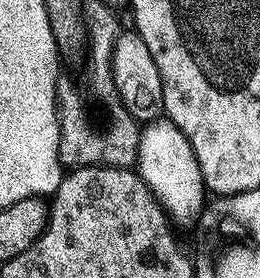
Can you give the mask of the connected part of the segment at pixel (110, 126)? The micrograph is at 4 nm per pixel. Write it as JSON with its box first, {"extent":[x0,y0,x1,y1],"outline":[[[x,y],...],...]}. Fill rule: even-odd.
{"extent":[57,29,139,168],"outline":[[[87,29],[87,64],[89,63],[89,91],[101,106],[101,115],[92,119],[85,108],[85,99],[72,87],[62,82],[57,89],[61,121],[60,160],[66,168],[128,167],[137,162],[139,123],[134,112],[125,108],[113,84],[113,45],[119,29]]]}

